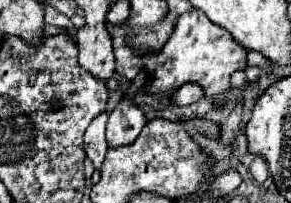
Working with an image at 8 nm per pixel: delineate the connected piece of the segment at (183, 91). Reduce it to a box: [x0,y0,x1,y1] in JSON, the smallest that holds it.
[172,85,204,105]

